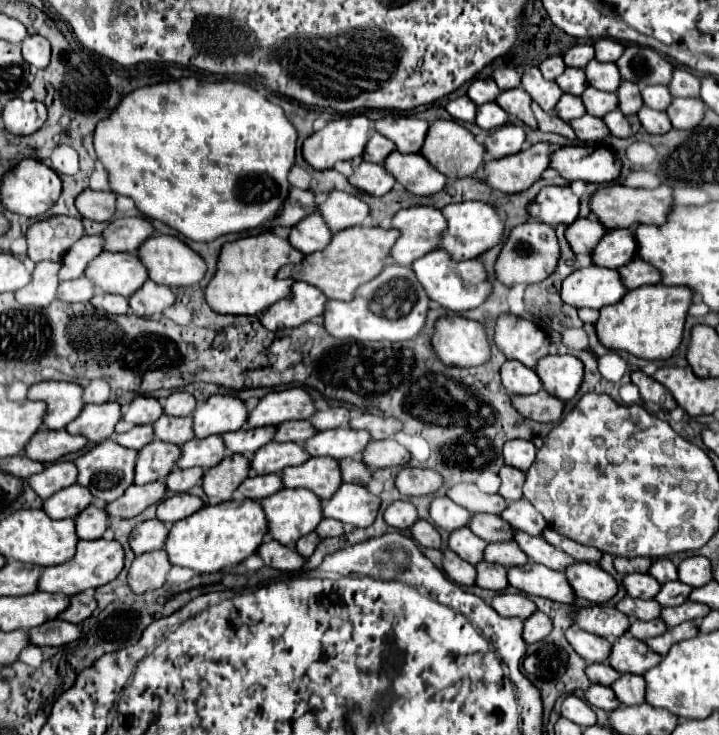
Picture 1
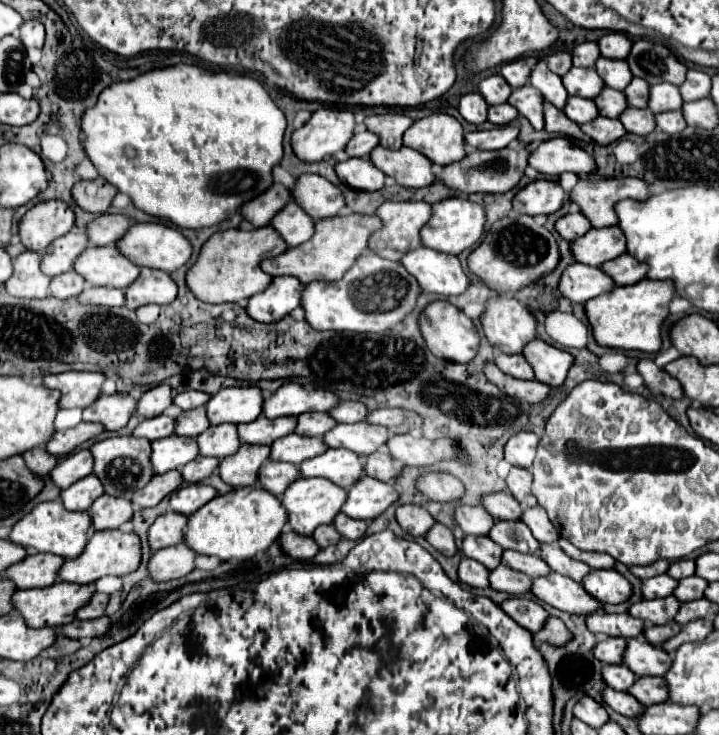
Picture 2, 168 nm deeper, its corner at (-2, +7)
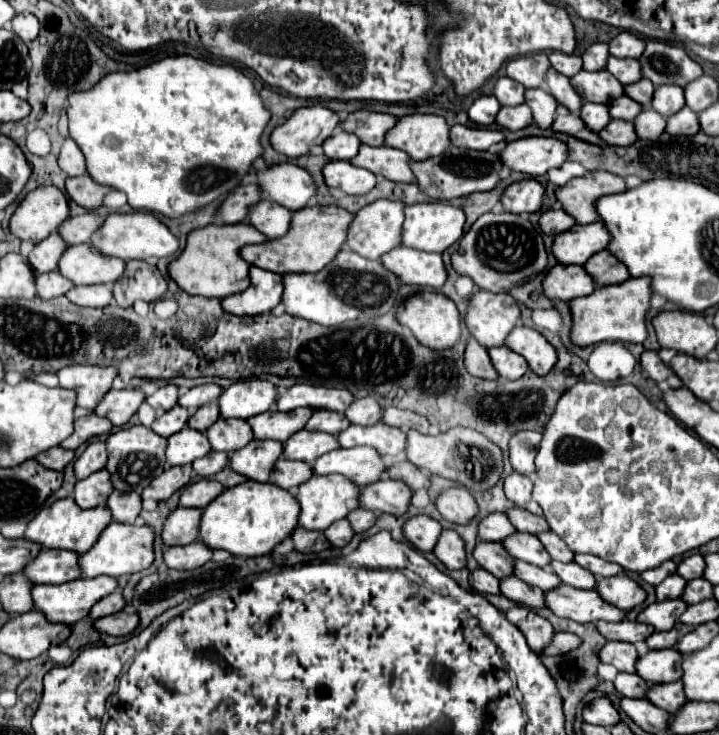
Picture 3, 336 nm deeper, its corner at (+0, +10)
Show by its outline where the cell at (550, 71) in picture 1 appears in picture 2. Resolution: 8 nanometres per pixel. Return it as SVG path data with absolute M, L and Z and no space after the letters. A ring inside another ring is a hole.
M558 51L558 53L548 55L548 67L550 67L552 73L556 73L556 75L562 77L562 75L568 73L570 67L572 67L572 57L570 57L570 53Z

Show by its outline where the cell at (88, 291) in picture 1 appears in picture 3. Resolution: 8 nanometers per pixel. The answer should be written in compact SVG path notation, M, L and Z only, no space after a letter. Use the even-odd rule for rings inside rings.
M58 270L36 276L36 294L42 300L52 300L56 296L66 294L72 288L72 282L66 280Z

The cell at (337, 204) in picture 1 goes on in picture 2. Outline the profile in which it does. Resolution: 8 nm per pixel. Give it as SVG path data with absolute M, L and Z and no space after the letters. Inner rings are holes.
M314 173L300 175L296 181L296 187L292 189L292 195L294 195L294 201L302 205L316 221L334 217L346 207L342 189Z

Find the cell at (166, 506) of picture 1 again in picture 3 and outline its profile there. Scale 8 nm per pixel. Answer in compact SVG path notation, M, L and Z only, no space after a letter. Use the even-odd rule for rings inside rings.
M202 478L202 480L196 480L192 484L188 484L184 490L182 490L182 496L180 496L180 506L186 506L186 508L206 508L218 494L222 494L224 486L216 480L208 480L208 478Z

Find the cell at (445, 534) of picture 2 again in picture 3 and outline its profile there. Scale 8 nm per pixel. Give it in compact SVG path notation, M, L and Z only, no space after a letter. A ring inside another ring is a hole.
M444 530L440 534L440 540L434 548L436 558L448 568L448 570L460 570L466 568L466 550L464 540L454 530Z

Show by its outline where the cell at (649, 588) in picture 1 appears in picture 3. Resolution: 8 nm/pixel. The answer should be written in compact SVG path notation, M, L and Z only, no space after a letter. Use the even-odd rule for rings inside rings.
M678 574L668 576L660 586L656 586L656 598L658 600L670 600L670 598L680 598L684 592L686 580L680 578Z

